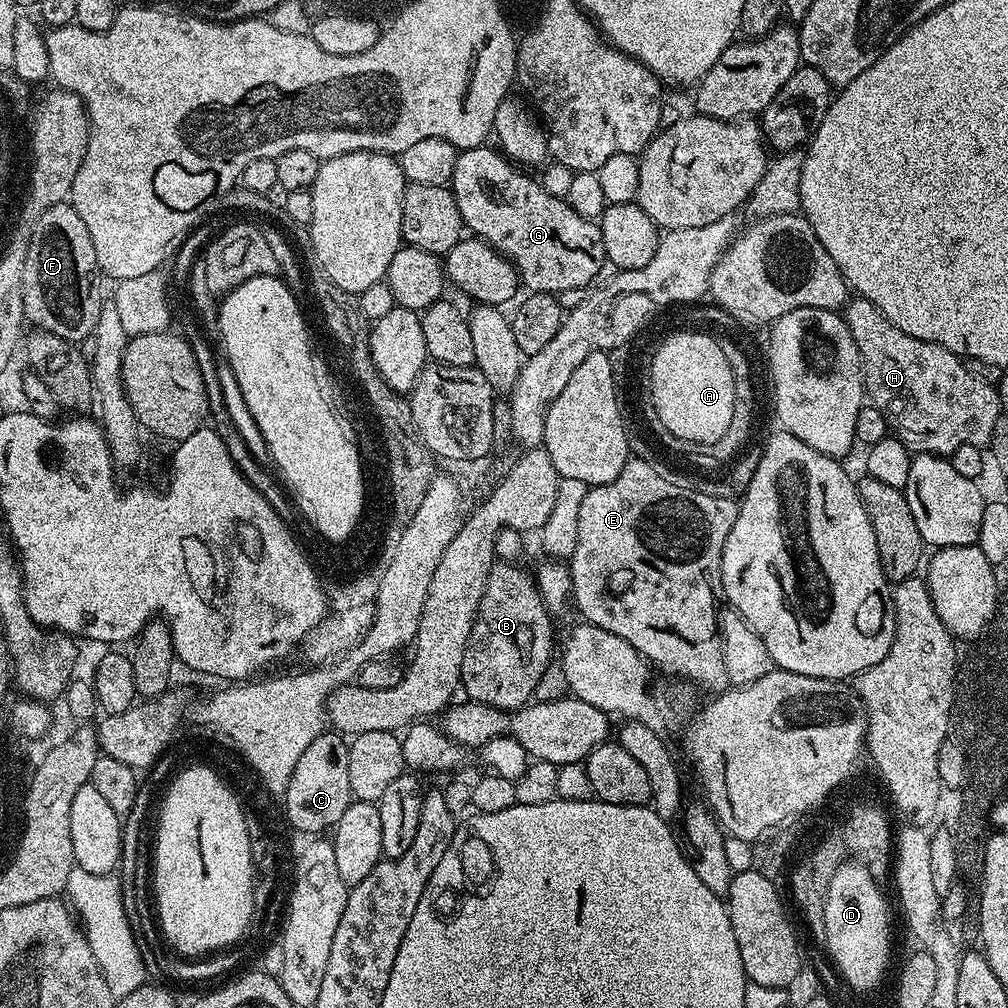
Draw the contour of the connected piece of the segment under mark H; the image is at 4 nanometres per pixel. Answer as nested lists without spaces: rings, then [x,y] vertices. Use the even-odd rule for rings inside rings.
[[[863,298],[849,299],[846,307],[842,312],[846,326],[850,330],[850,334],[854,338],[854,342],[858,346],[858,354],[862,362],[862,370],[864,371],[864,391],[867,399],[870,401],[871,407],[882,410],[882,414],[886,418],[891,435],[897,440],[902,441],[908,447],[908,451],[913,454],[928,452],[931,456],[947,457],[954,450],[958,450],[958,446],[978,446],[983,449],[990,442],[990,434],[994,432],[994,422],[998,422],[1001,416],[1000,411],[1000,394],[995,383],[978,378],[974,374],[970,374],[967,363],[961,357],[956,356],[950,350],[946,350],[942,346],[938,346],[934,342],[926,342],[914,338],[910,334],[906,334],[902,330],[898,330],[898,326],[894,326],[894,322],[890,322],[886,318],[886,314],[882,314],[882,310],[878,310],[878,306],[874,306],[869,300]]]

